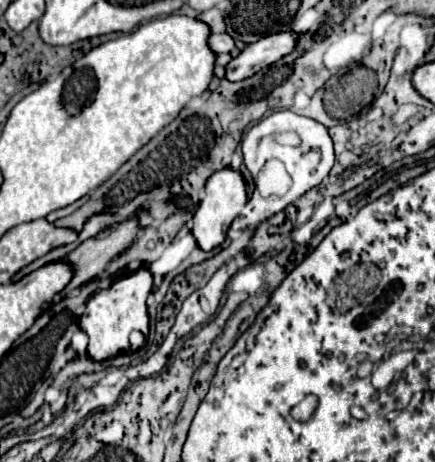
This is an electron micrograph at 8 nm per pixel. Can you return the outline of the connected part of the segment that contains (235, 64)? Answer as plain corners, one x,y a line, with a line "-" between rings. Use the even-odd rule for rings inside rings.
278,32
272,36
266,36
254,44
248,44
240,56
236,56
228,66
226,66
226,78
236,82
254,76
258,70
274,64
276,60
284,58
296,48
298,42
298,32

